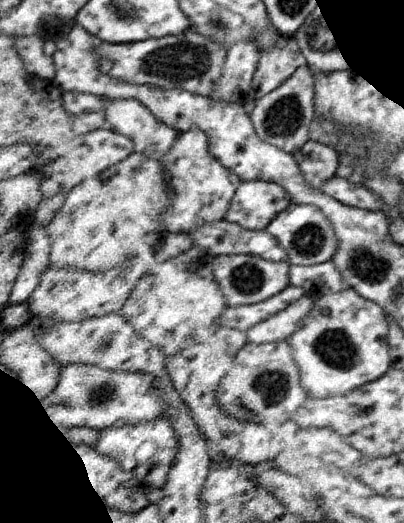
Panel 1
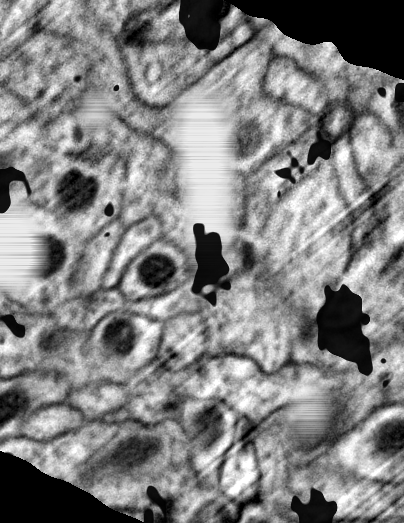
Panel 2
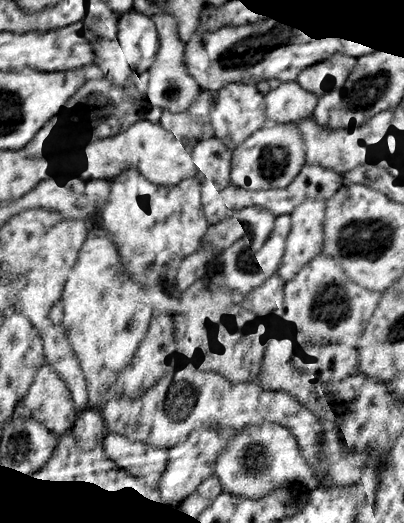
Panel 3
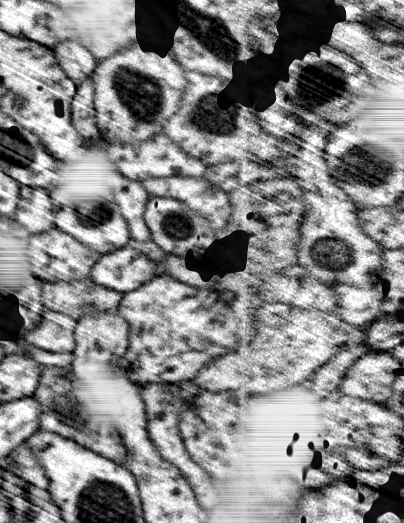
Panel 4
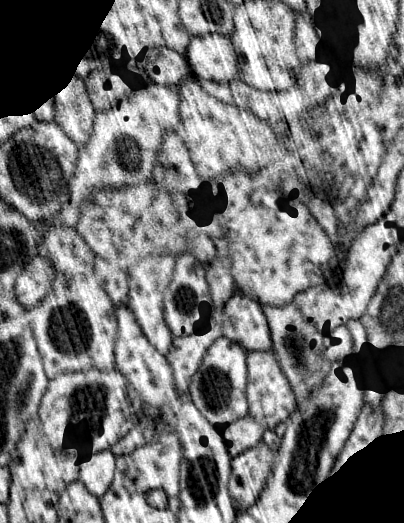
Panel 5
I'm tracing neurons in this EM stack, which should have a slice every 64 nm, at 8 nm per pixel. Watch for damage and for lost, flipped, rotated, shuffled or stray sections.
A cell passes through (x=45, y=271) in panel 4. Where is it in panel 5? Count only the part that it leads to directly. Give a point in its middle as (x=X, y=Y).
(x=272, y=399)

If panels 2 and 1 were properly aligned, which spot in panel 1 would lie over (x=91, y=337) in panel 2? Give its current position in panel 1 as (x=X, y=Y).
(x=336, y=253)

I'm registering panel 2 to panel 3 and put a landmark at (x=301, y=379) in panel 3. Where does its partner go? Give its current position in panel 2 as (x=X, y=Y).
(x=121, y=147)

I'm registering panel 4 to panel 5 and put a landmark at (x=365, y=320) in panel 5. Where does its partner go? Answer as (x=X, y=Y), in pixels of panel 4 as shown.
(x=68, y=371)

